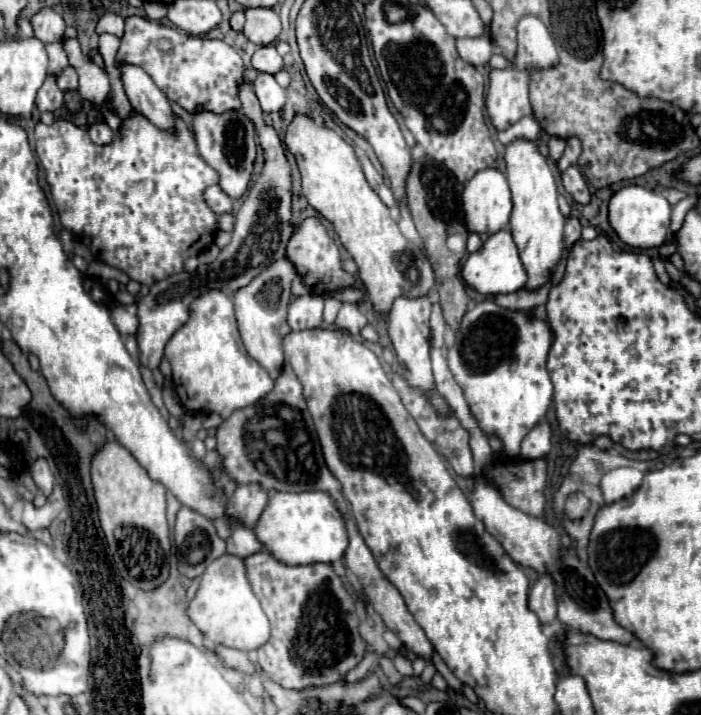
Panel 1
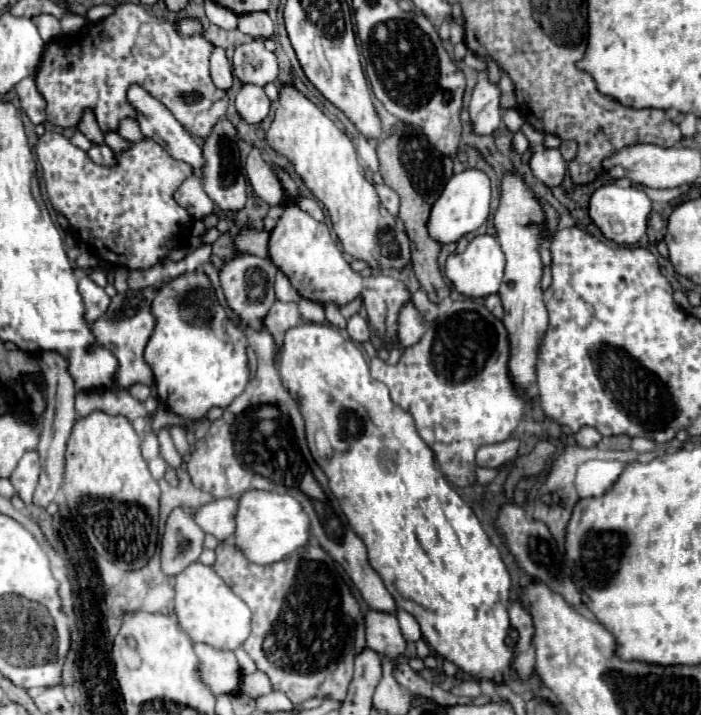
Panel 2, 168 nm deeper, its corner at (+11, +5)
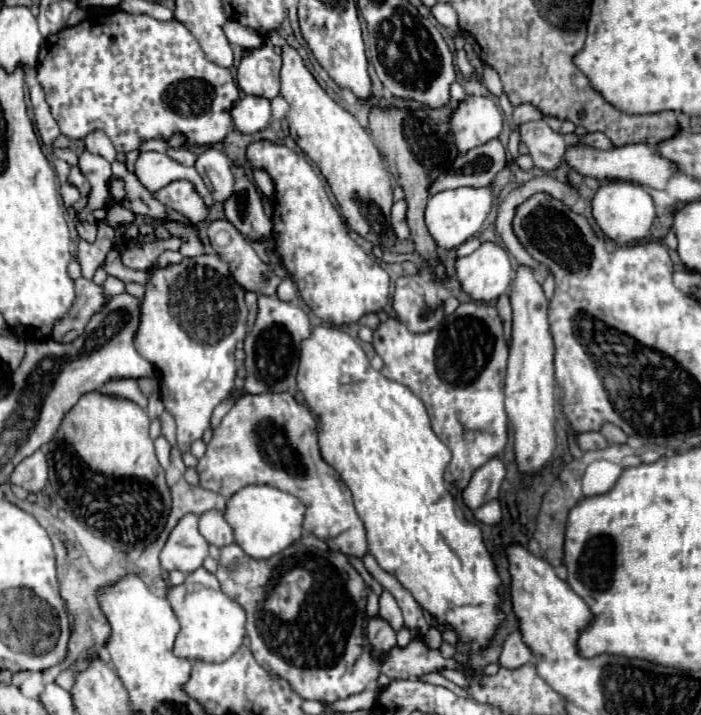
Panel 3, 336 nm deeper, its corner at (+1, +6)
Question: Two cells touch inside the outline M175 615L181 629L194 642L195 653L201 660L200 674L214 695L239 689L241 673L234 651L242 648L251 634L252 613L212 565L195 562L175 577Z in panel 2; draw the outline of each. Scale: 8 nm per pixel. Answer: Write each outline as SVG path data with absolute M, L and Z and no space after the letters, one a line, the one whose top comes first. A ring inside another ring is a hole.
M201 562L189 565L175 577L175 615L194 644L205 643L214 649L236 651L251 634L252 613L245 601L234 593L212 565Z
M205 643L194 644L201 660L200 674L214 695L231 694L239 689L240 666L234 650L214 649Z

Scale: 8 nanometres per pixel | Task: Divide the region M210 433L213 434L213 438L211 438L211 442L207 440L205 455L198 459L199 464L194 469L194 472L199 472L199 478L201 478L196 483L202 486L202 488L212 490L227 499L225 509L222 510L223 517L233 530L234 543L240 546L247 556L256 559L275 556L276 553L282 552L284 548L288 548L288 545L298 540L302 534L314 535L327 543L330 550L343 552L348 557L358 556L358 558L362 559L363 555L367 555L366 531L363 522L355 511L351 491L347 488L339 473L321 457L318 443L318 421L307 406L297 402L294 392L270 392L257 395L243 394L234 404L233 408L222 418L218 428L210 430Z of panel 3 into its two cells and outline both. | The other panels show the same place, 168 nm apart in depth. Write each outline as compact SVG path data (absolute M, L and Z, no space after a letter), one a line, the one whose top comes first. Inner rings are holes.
M270 392L257 395L243 394L234 404L233 408L231 408L231 410L225 414L225 417L222 418L218 428L210 430L210 433L213 434L213 438L211 438L211 442L207 440L205 455L202 456L201 459L198 459L199 464L197 464L194 469L194 472L199 472L199 478L201 478L201 480L197 480L197 485L202 486L202 488L206 488L207 490L212 490L213 492L224 496L226 499L233 496L233 494L238 492L239 489L251 484L268 484L268 486L275 486L275 488L279 488L282 492L287 492L287 494L295 496L295 498L299 499L300 503L304 505L302 525L302 533L304 535L314 535L316 538L320 538L323 542L327 543L330 550L343 552L343 554L348 557L358 556L358 558L362 559L363 555L367 555L368 544L366 531L363 522L359 519L359 516L355 511L351 491L347 488L345 482L343 482L343 479L339 476L339 473L336 472L332 466L329 466L329 464L327 464L327 462L321 457L318 443L318 421L309 411L307 406L297 402L294 397L294 392Z
M251 484L239 489L227 499L222 512L233 530L234 543L251 558L275 556L303 534L304 505L295 496L268 484Z

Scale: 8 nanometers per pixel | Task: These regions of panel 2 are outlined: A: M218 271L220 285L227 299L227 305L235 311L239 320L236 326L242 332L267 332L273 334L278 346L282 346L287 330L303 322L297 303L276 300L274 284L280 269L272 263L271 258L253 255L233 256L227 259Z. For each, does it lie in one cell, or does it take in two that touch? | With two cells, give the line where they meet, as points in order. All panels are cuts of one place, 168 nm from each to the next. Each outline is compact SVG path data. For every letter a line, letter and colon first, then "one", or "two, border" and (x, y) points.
A: two, border (276, 300), (271, 305), (264, 319), (263, 323), (266, 329)

